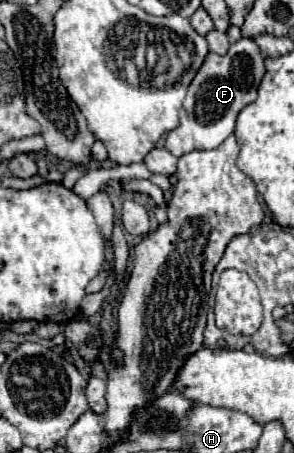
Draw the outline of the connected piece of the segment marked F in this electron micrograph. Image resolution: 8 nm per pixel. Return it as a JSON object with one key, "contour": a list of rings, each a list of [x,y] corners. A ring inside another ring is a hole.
{"contour":[[[240,39],[230,45],[226,55],[208,53],[200,71],[188,87],[184,99],[186,117],[180,125],[168,133],[164,147],[174,155],[182,157],[194,149],[216,149],[232,131],[242,107],[256,99],[256,89],[264,77],[264,59],[258,45],[252,39]]]}

